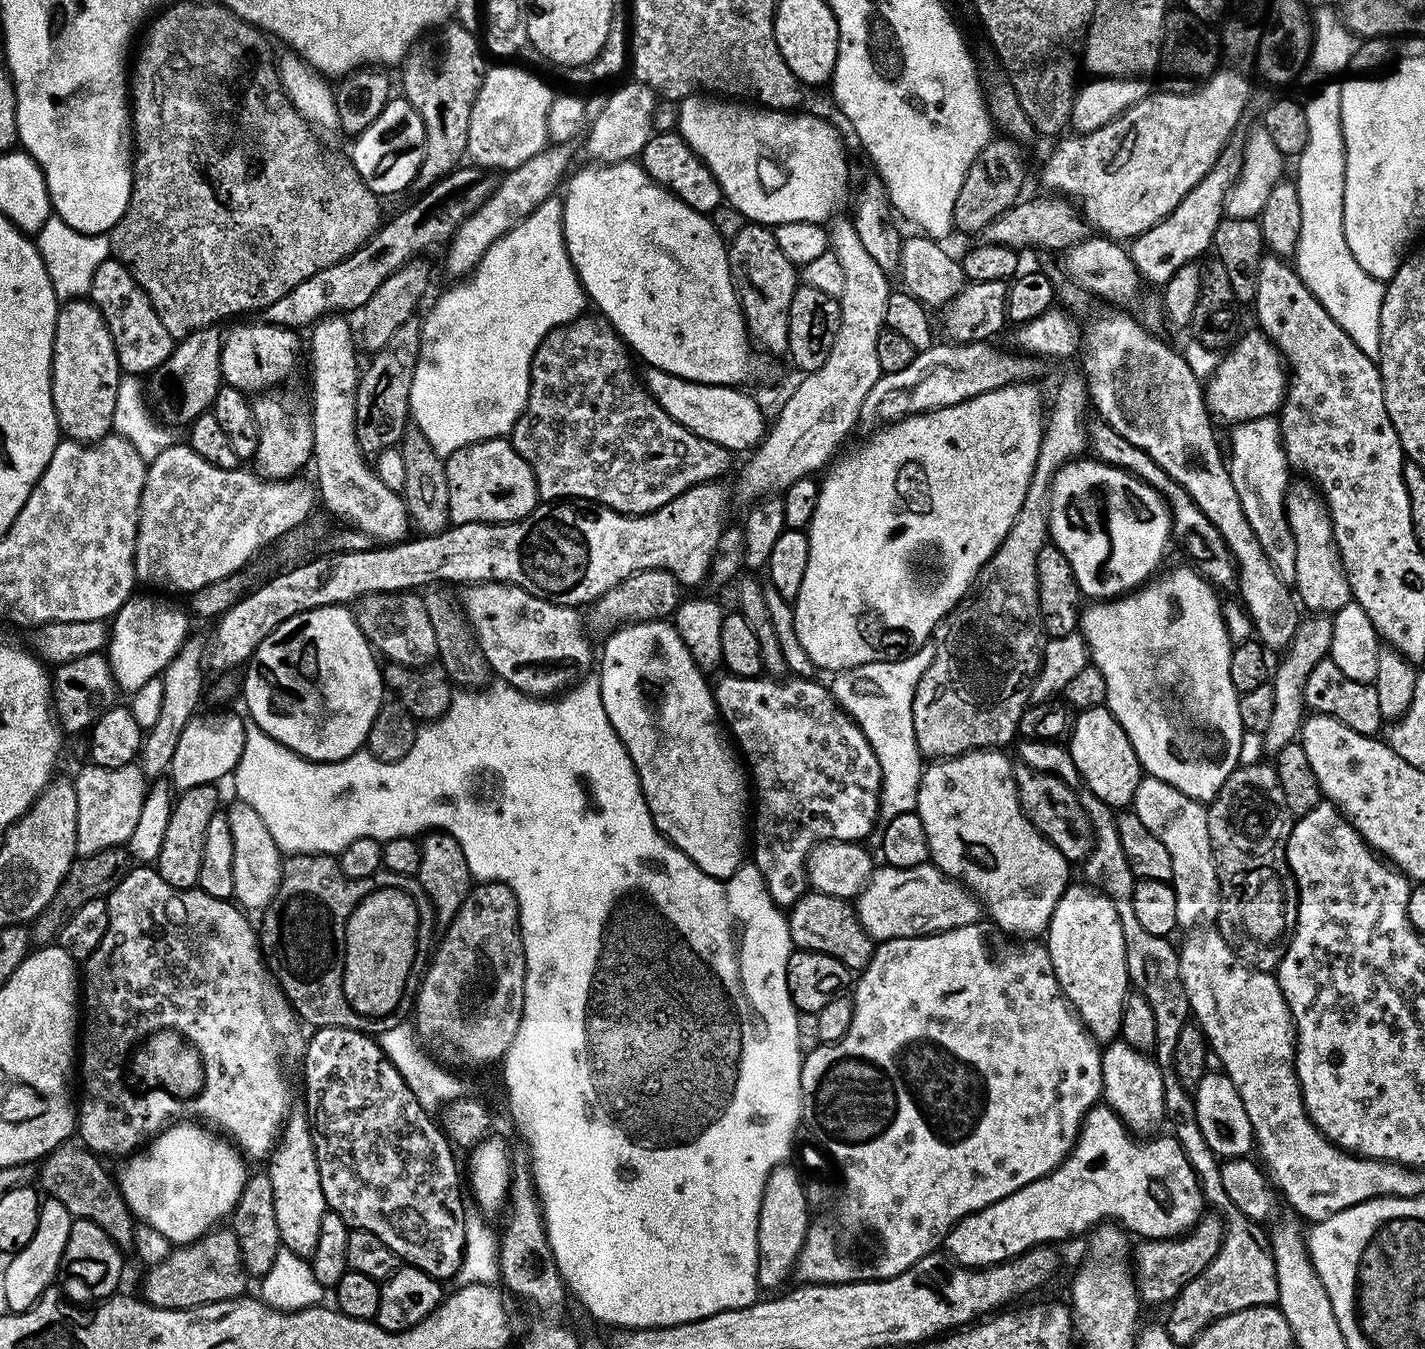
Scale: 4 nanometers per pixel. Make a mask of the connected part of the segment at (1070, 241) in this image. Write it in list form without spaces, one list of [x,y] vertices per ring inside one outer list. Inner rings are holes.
[[[1025,199],[1016,203],[1013,208],[1007,208],[1001,216],[994,218],[994,222],[990,222],[978,233],[979,239],[986,244],[1004,244],[1007,248],[1017,250],[1032,247],[1049,248],[1050,251],[1060,254],[1089,238],[1089,225],[1067,199],[1048,199],[1052,200]]]

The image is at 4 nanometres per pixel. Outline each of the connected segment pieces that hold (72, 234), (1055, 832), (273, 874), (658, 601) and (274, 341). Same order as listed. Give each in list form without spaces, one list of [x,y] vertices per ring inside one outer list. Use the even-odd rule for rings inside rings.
[[[55,214],[49,216],[40,232],[35,233],[34,243],[46,266],[46,274],[50,274],[50,282],[56,291],[57,301],[60,302],[87,297],[92,283],[98,280],[102,262],[109,259],[110,256],[107,235],[91,236],[85,232],[74,230],[70,226],[66,226],[66,222],[61,216]]]
[[[1017,763],[1012,769],[1012,781],[1016,783],[1016,793],[1020,808],[1028,815],[1028,820],[1056,847],[1070,862],[1083,861],[1092,851],[1094,841],[1092,827],[1086,810],[1082,810],[1076,793],[1066,782],[1048,772],[1034,772],[1026,765]]]
[[[236,802],[232,809],[227,809],[226,819],[230,838],[234,842],[234,890],[232,891],[235,903],[241,909],[267,909],[276,897],[280,885],[282,871],[282,853],[274,842],[270,830],[266,830],[266,822],[258,818],[258,810],[249,804]]]
[[[652,568],[648,572],[635,572],[595,600],[587,609],[586,624],[593,633],[611,634],[625,624],[641,624],[647,620],[667,621],[675,613],[681,599],[682,585],[666,569]]]
[[[259,323],[226,332],[226,339],[220,349],[220,375],[225,385],[241,390],[268,390],[291,374],[296,364],[296,351],[300,348],[300,340],[296,337],[299,335],[293,329],[282,328],[278,324]]]

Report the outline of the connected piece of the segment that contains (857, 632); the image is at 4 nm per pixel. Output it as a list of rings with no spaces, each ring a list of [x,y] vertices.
[[[1032,382],[1008,383],[1012,384],[1006,385],[1005,388],[996,386],[992,391],[962,401],[961,404],[920,412],[889,423],[875,433],[877,436],[857,456],[848,456],[840,461],[837,459],[827,469],[828,477],[820,484],[814,518],[806,529],[808,534],[806,574],[792,604],[796,637],[802,650],[806,650],[806,654],[817,669],[824,671],[825,668],[826,671],[832,672],[831,674],[839,674],[845,668],[857,668],[863,664],[883,660],[898,660],[909,654],[919,653],[916,651],[927,640],[929,643],[933,639],[941,620],[968,595],[980,569],[996,553],[1010,526],[1014,526],[1018,510],[1022,510],[1022,502],[1026,498],[1028,483],[1034,474],[1040,439],[1046,423],[1046,404],[1040,401],[1040,392],[1030,384]]]

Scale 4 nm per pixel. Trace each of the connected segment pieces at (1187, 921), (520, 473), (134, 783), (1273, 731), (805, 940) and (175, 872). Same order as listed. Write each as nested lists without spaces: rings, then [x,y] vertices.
[[[1145,775],[1139,786],[1136,787],[1134,811],[1138,818],[1142,818],[1146,830],[1150,830],[1155,836],[1162,838],[1162,843],[1165,844],[1166,850],[1170,854],[1170,862],[1174,862],[1174,874],[1170,883],[1172,889],[1176,891],[1176,901],[1178,902],[1177,925],[1181,929],[1192,930],[1199,925],[1196,924],[1199,920],[1215,921],[1220,906],[1220,883],[1214,866],[1214,854],[1210,850],[1207,807],[1201,801],[1191,800],[1186,794],[1174,790],[1174,786]]]
[[[511,439],[480,440],[454,450],[444,460],[449,487],[449,514],[452,524],[485,523],[496,512],[492,496],[516,496],[520,488],[531,489],[536,483],[531,466],[512,448]]]
[[[137,763],[118,768],[86,766],[74,780],[77,794],[76,852],[82,858],[125,845],[138,824],[146,795],[146,777]]]
[[[1308,614],[1301,619],[1298,630],[1294,634],[1292,643],[1283,653],[1284,659],[1272,672],[1270,683],[1274,690],[1274,709],[1270,718],[1270,725],[1262,733],[1260,740],[1268,756],[1275,756],[1278,750],[1293,743],[1299,737],[1300,726],[1306,719],[1306,705],[1304,702],[1304,687],[1308,676],[1331,653],[1334,626],[1332,616],[1328,614]]]
[[[813,890],[805,891],[786,916],[792,943],[818,954],[830,954],[850,970],[862,970],[870,962],[874,941],[856,917],[856,909],[847,899]]]
[[[203,784],[185,788],[175,797],[170,822],[166,822],[166,838],[162,838],[160,857],[154,861],[156,871],[170,886],[194,888],[199,885],[206,830],[210,826],[210,818],[214,818],[221,807],[218,789],[216,784]]]

